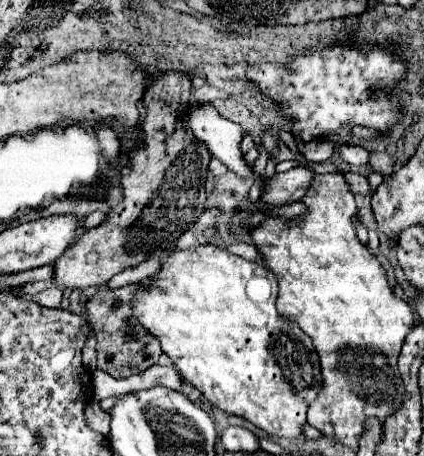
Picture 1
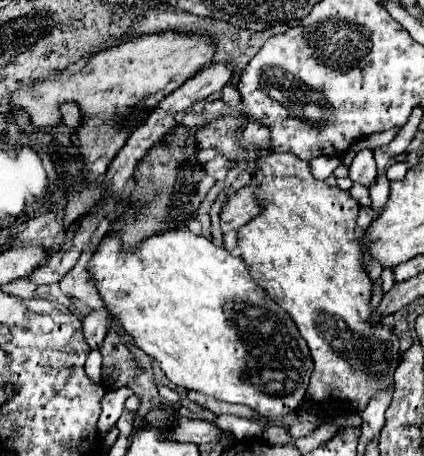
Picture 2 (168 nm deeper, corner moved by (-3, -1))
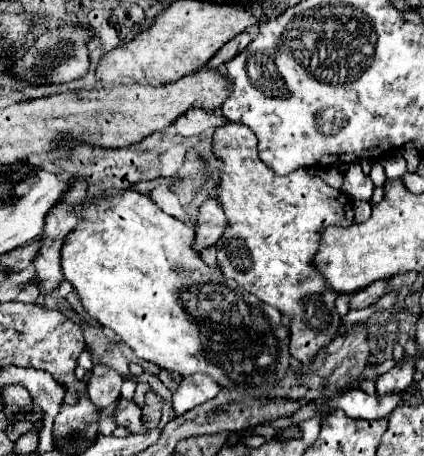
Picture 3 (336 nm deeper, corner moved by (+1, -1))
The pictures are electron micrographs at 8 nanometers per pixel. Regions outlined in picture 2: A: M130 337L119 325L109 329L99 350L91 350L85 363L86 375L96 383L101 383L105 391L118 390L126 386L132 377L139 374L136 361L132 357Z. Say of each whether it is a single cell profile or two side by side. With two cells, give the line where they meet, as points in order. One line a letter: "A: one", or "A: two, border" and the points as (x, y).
A: two, border (99, 350), (101, 356), (101, 382)

